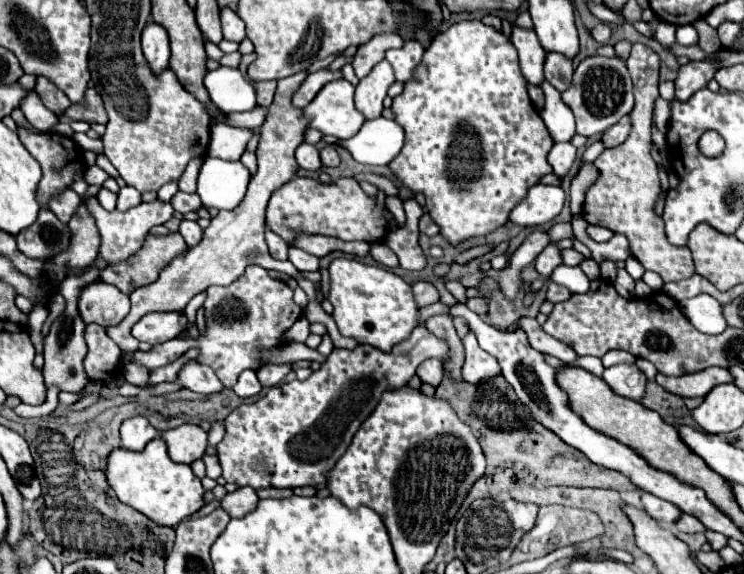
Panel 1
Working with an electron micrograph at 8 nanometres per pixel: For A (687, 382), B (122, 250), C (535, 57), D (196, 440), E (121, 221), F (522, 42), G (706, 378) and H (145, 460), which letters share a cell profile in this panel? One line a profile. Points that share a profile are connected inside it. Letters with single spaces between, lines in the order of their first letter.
A G
B E
C F
D
H

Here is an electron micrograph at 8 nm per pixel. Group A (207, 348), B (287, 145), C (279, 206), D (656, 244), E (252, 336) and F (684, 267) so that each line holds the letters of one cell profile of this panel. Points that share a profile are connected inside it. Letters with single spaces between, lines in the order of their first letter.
A E
B
C
D F

